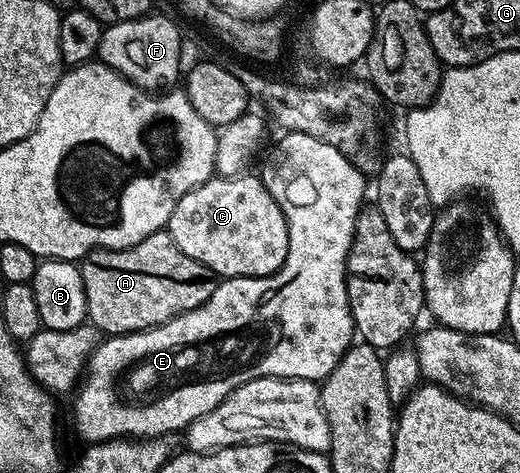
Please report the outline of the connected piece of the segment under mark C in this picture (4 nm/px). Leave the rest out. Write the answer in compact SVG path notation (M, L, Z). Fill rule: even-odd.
M257 175L211 178L176 202L168 231L188 254L214 271L215 277L273 276L284 266L290 245L290 225L276 198L268 194Z

